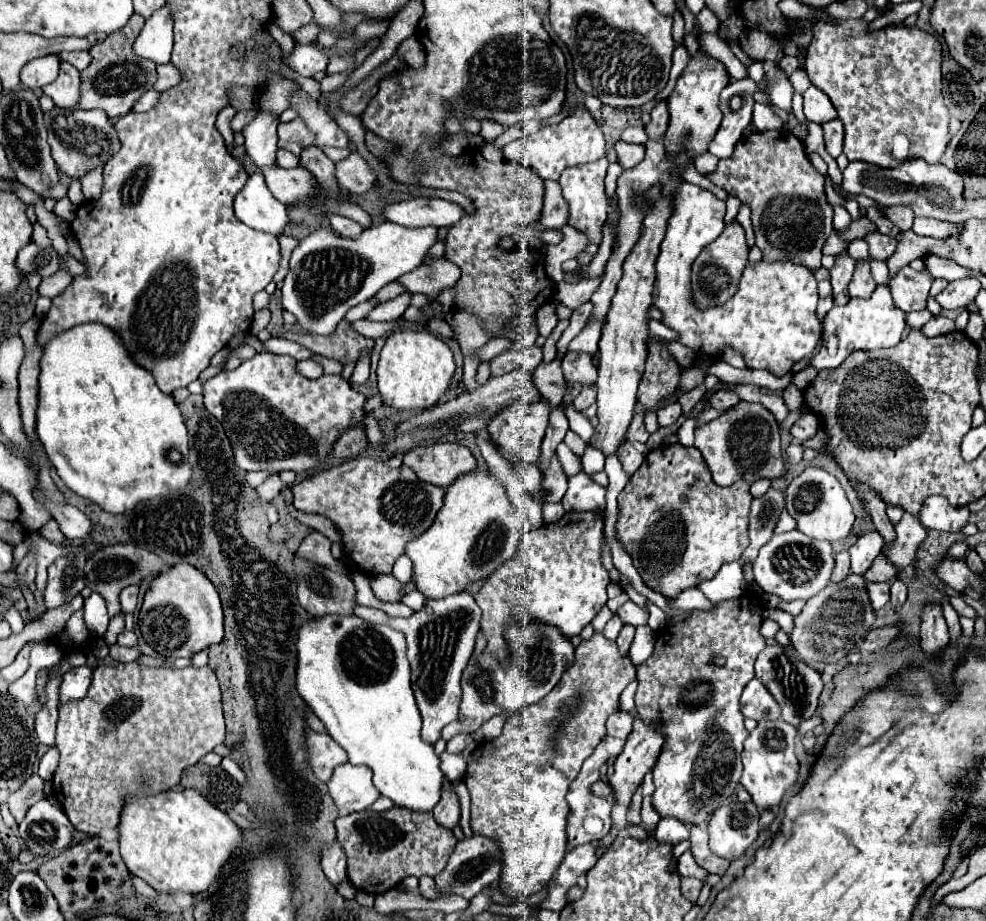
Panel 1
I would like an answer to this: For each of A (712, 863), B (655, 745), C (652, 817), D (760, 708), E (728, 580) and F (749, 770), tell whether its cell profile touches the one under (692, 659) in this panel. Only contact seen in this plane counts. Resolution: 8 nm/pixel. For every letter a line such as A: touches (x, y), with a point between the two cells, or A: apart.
A: touches (697, 823)
B: touches (660, 749)
C: touches (654, 807)
D: touches (740, 697)
E: touches (733, 598)
F: touches (741, 758)

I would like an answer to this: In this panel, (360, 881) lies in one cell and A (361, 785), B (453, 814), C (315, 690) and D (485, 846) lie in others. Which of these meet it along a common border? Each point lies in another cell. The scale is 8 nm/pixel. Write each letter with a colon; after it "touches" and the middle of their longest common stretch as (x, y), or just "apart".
A: touches (360, 811)
B: touches (439, 822)
C: touches (411, 810)
D: touches (447, 862)

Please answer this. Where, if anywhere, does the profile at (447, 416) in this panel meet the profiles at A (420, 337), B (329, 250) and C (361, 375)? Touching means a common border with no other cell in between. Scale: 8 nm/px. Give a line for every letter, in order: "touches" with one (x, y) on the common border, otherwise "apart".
A: touches (429, 407)
B: apart
C: apart

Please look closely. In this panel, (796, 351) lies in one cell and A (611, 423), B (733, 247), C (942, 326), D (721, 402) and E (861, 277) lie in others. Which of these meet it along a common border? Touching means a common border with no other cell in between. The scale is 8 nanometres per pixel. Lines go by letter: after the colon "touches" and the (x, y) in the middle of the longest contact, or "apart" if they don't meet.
A: touches (658, 252)
B: touches (691, 272)
C: apart
D: apart
E: apart

